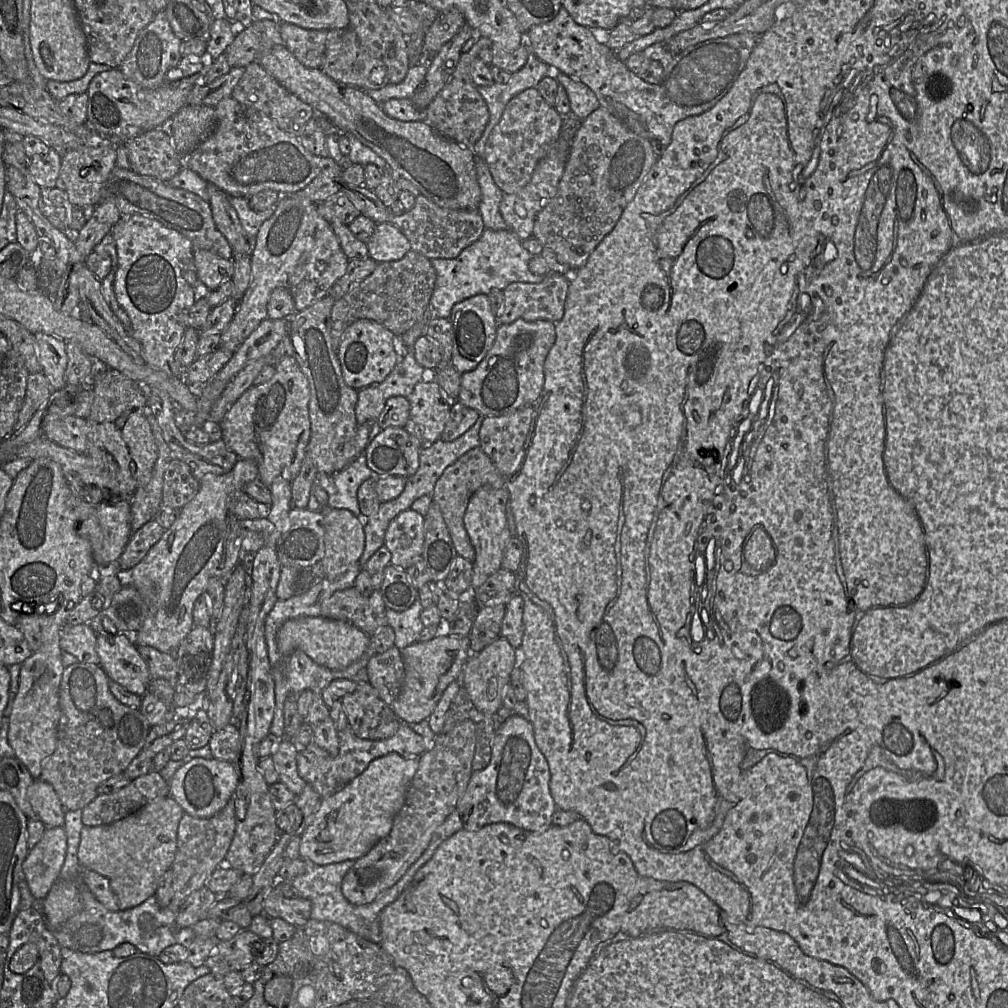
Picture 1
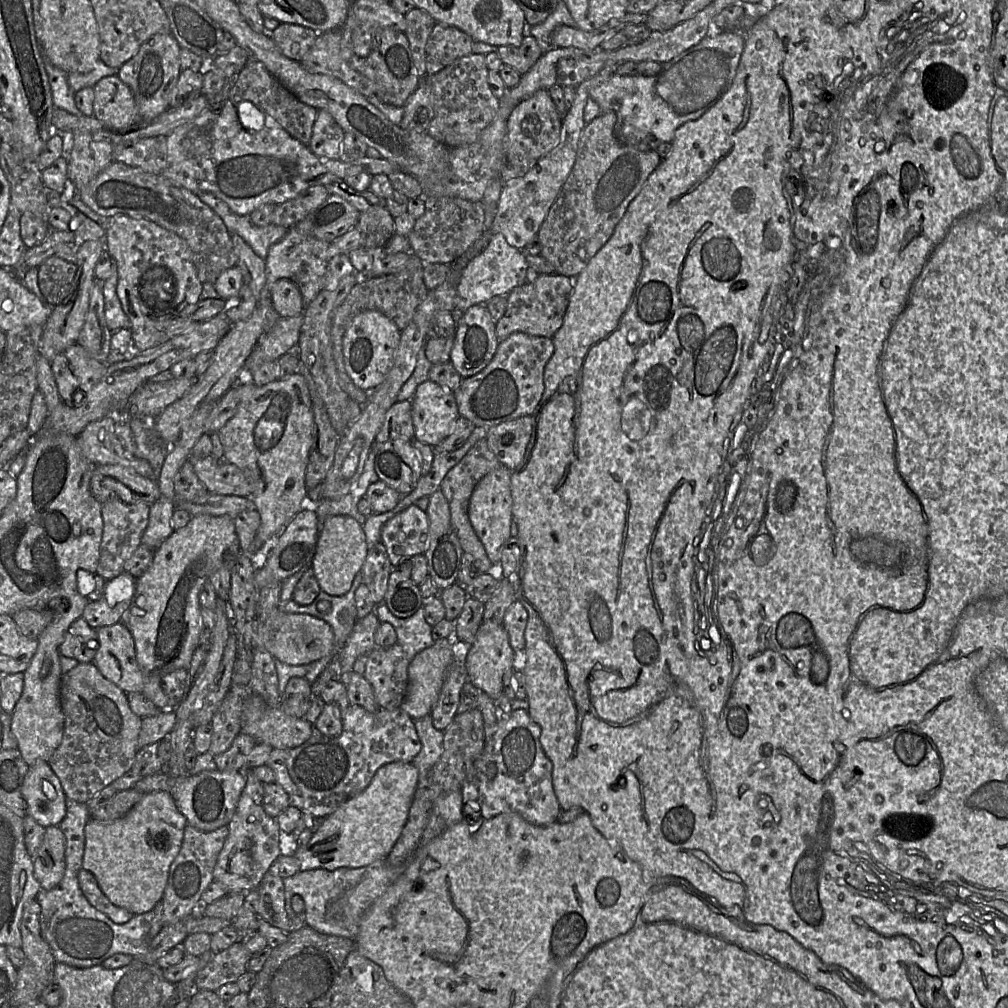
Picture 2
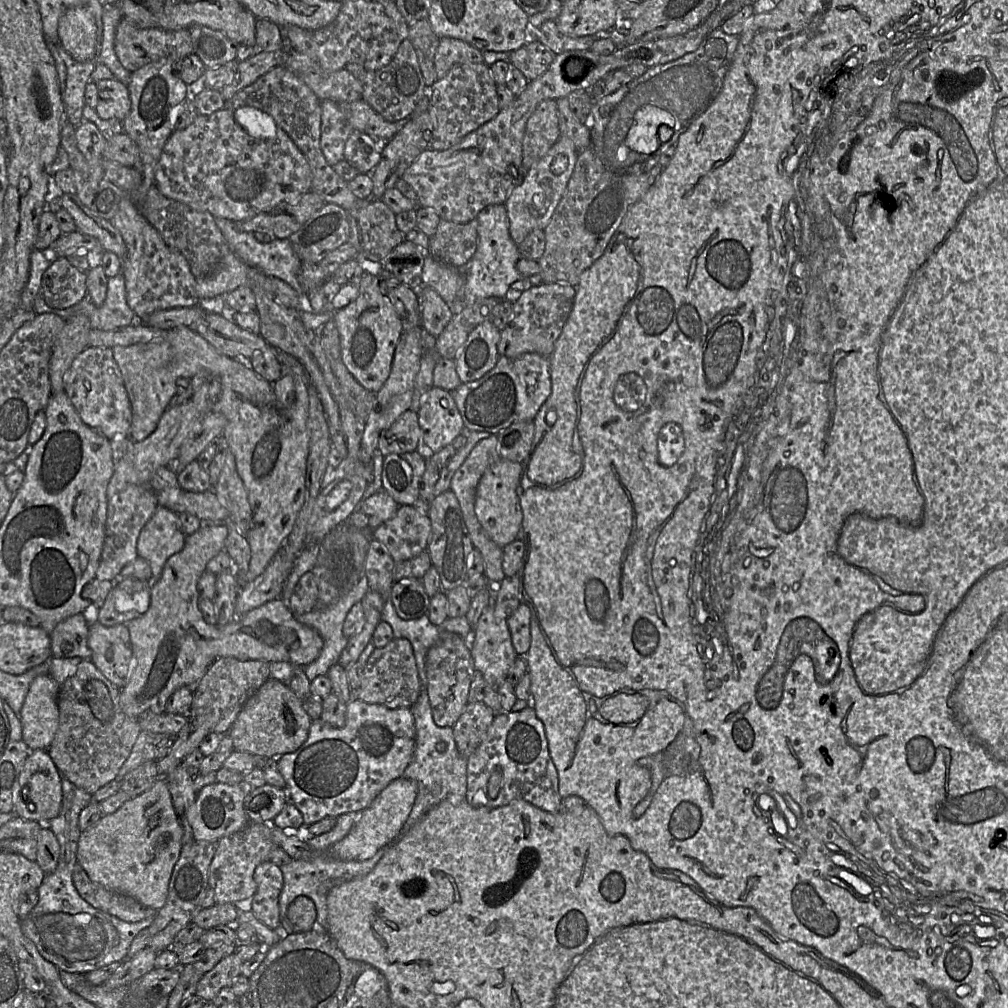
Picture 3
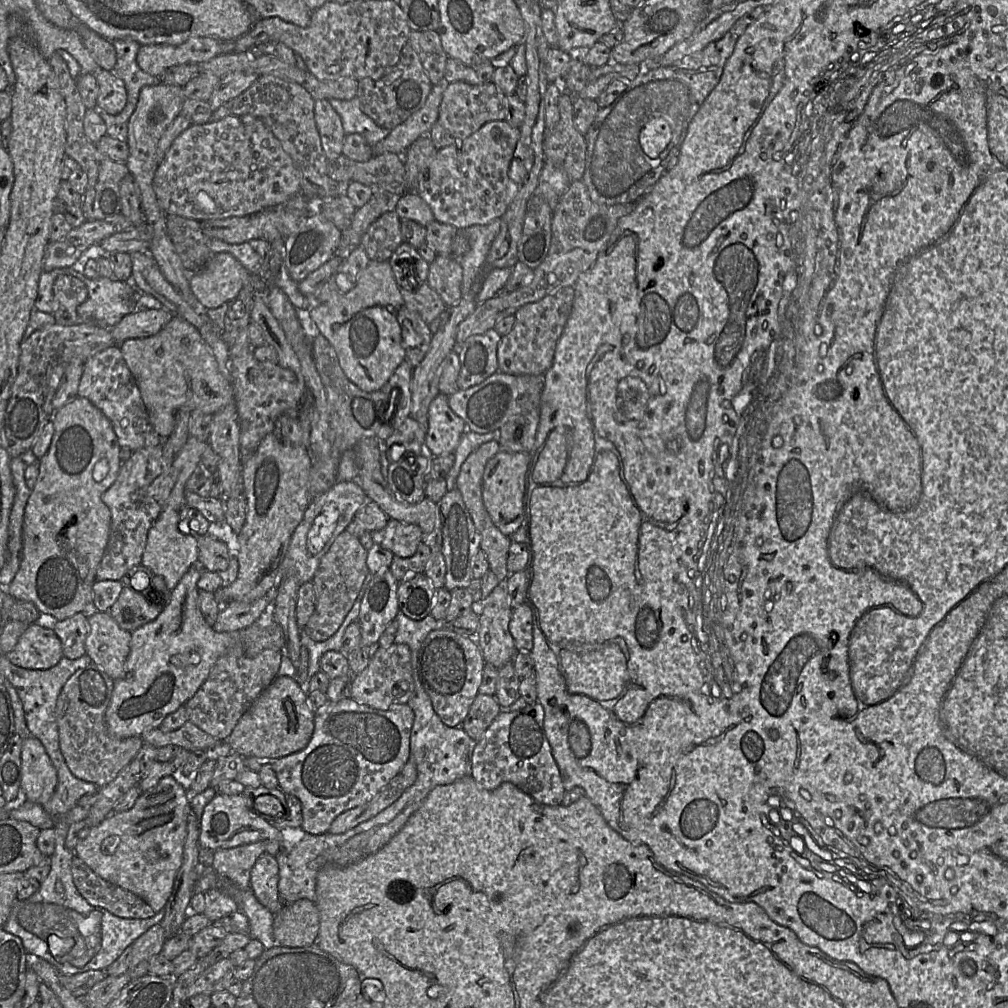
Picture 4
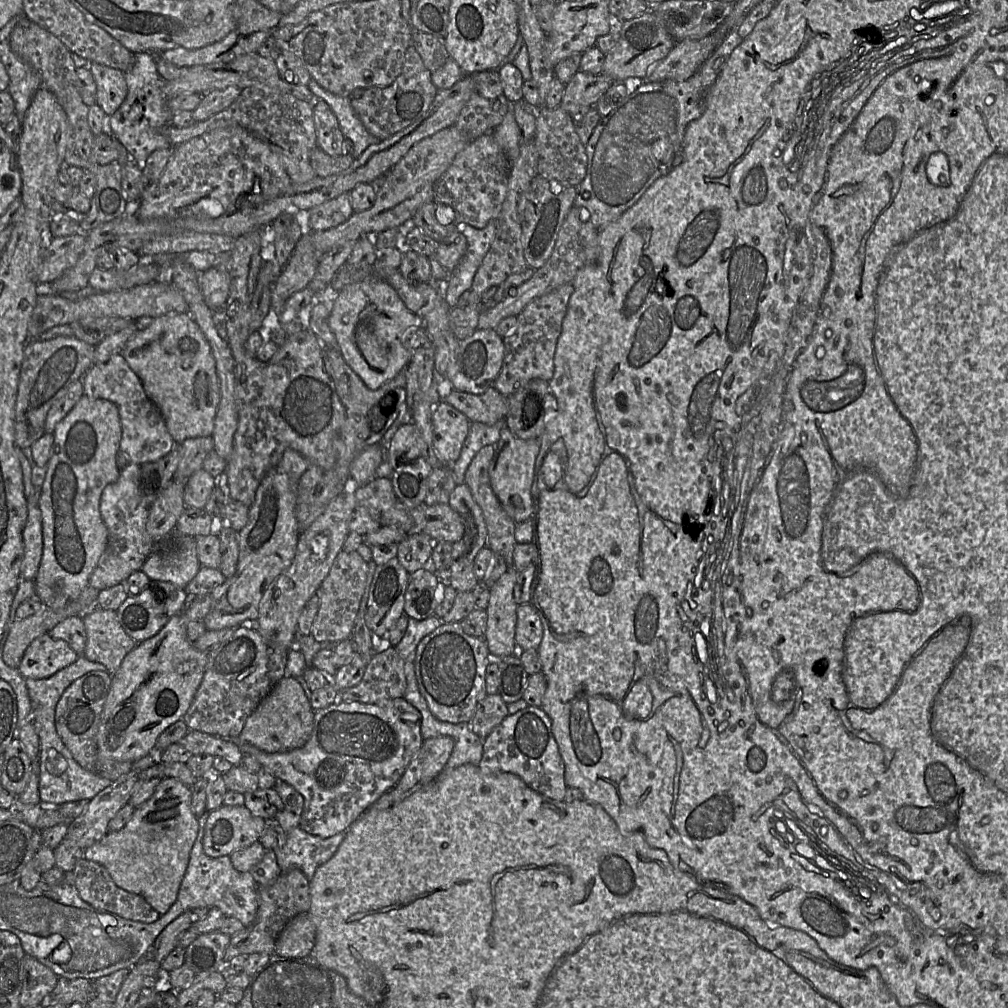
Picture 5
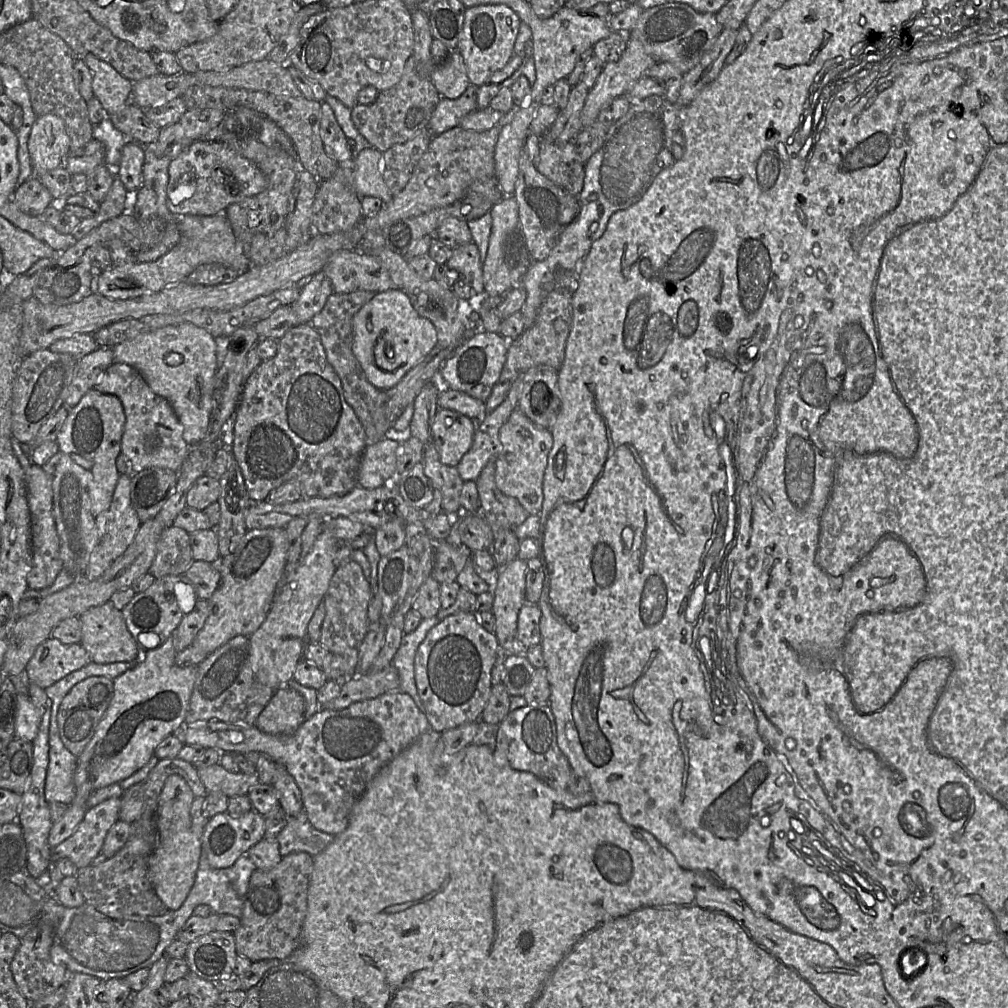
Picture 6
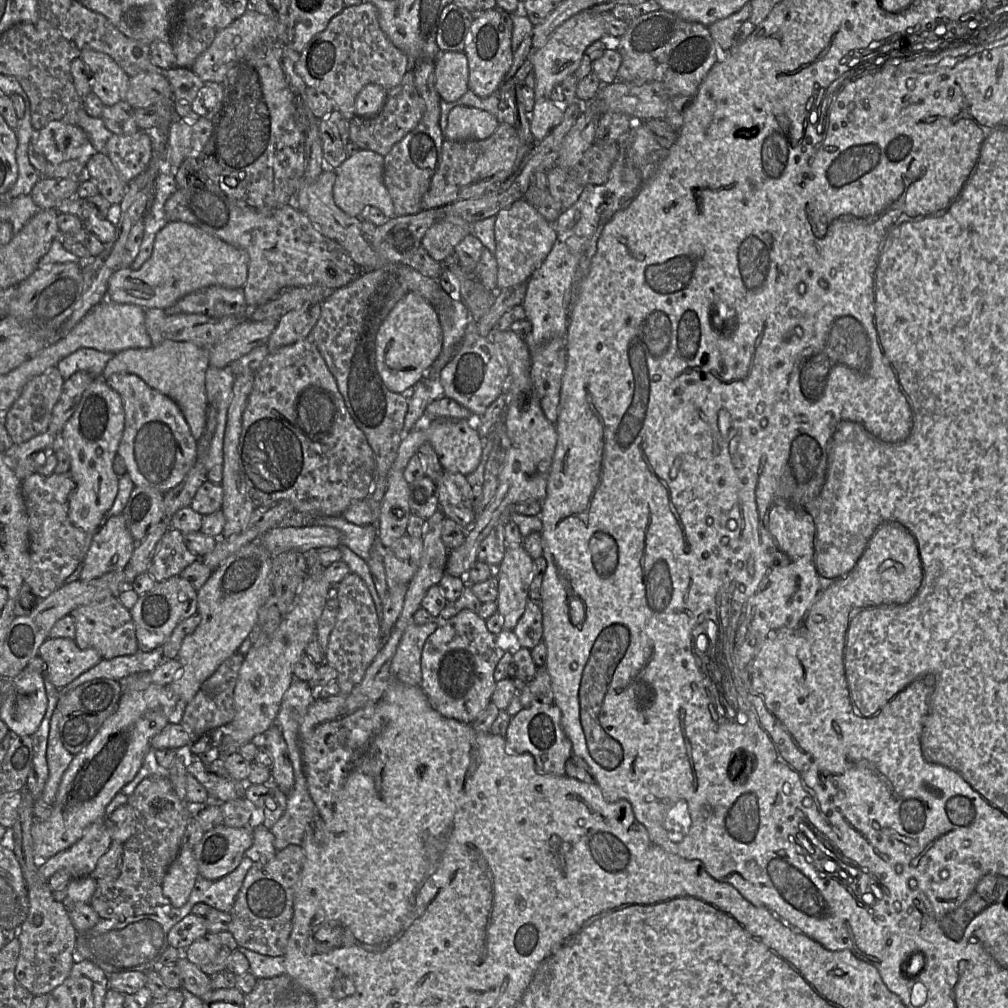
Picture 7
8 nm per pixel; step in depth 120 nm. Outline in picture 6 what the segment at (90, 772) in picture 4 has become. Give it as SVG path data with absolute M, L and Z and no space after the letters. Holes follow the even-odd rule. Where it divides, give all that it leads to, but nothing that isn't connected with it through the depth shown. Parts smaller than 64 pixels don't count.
M90 676L75 684L65 695L57 712L57 725L64 746L77 758L92 739L113 696L113 680Z

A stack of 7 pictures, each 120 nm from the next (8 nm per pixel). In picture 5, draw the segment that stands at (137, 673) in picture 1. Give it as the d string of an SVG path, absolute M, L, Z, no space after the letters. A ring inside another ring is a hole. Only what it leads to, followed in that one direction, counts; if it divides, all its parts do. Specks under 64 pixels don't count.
M93 607L83 614L82 619L87 634L83 655L90 661L101 663L108 673L114 674L137 642L124 631L114 610Z

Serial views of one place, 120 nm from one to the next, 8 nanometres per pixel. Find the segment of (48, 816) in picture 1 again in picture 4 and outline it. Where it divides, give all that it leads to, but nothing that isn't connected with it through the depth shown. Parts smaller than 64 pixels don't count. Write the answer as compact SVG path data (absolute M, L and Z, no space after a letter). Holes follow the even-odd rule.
M30 736L22 741L21 791L26 801L43 805L55 792L58 776L42 743Z

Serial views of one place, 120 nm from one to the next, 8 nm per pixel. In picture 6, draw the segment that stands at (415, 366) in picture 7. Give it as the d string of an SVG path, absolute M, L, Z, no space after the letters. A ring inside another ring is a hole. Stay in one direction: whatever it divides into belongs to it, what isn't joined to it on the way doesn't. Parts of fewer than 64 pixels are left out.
M400 289L376 293L353 317L352 352L367 380L380 390L395 387L436 346L435 326L418 314Z

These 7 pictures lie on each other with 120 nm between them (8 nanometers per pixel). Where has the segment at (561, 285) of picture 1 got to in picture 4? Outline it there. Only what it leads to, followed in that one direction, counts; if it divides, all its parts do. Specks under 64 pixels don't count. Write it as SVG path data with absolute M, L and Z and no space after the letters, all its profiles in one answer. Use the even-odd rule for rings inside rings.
M567 286L517 310L512 330L502 336L498 344L499 372L509 375L544 376L552 366L556 344L572 310L574 294L574 288Z

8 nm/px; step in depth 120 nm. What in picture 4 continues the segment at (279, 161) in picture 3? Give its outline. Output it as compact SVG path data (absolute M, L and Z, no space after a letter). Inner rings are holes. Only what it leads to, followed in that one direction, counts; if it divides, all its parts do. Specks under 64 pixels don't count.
M231 115L218 121L191 124L167 150L155 173L153 189L166 215L175 214L197 221L254 214L282 205L301 193L300 175L292 158L271 130L251 115Z

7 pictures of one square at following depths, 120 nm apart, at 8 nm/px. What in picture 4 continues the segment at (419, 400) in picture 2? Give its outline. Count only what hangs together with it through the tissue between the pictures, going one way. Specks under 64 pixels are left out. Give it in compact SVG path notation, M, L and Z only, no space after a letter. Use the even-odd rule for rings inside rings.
M439 393L428 409L428 428L424 441L428 456L454 453L466 430L465 422L449 407L448 396Z

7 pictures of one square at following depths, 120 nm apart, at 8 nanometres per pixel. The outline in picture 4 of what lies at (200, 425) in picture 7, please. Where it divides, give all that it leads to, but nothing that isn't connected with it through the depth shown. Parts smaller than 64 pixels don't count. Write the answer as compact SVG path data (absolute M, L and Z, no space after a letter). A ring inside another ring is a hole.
M175 315L157 334L128 339L119 348L139 387L150 423L162 439L174 431L177 410L214 415L234 401L233 384L221 373L199 330L179 316Z

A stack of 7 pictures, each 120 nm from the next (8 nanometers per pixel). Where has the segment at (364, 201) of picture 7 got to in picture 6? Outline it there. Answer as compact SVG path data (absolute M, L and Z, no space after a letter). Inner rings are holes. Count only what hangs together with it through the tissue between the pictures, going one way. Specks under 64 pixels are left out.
M375 148L362 150L352 160L352 182L359 197L376 197L383 203L392 200L393 195L383 178L383 153Z

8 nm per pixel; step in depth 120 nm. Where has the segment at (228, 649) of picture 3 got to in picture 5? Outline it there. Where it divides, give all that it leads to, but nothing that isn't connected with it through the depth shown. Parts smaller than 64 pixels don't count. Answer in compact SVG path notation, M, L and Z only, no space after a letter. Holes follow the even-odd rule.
M184 612L171 617L153 637L139 642L124 657L118 670L112 674L110 691L101 714L97 733L98 759L135 762L152 752L159 735L170 725L182 719L202 681L208 652L194 647L186 636Z

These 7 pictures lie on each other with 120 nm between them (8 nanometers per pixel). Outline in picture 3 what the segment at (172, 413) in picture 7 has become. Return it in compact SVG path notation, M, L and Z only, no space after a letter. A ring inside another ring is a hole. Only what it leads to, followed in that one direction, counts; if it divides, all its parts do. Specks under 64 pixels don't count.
M88 346L73 360L63 375L63 386L64 392L86 425L109 440L122 436L129 437L132 421L131 404L111 348Z

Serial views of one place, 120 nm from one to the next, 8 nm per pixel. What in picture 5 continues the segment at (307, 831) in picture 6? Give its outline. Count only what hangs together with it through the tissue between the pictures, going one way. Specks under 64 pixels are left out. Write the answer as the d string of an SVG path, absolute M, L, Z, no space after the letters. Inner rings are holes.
M300 826L286 835L282 846L274 851L281 873L300 869L311 882L317 868L336 853L346 832L339 832L328 838L321 838L304 831Z

